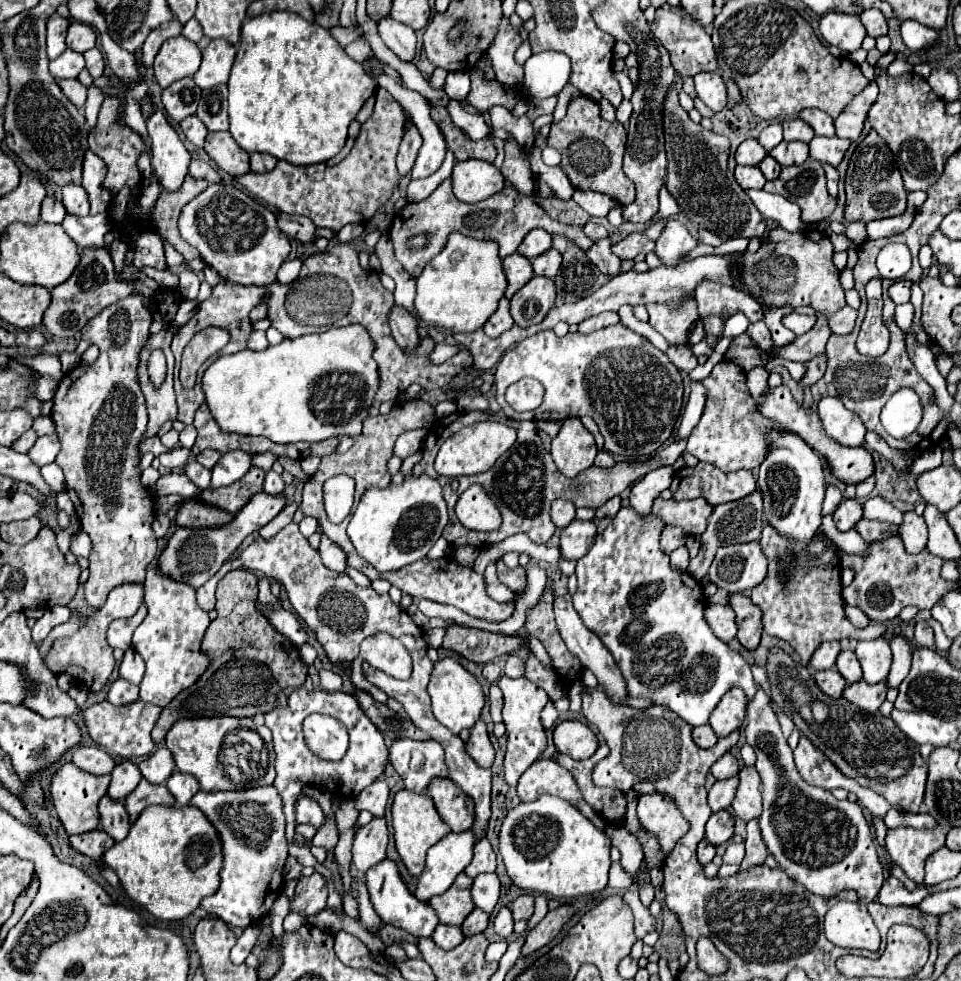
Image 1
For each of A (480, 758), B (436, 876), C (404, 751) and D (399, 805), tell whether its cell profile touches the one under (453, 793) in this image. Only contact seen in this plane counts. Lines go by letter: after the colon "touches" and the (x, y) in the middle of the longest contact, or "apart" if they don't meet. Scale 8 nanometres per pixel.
A: apart
B: touches (460, 831)
C: touches (433, 779)
D: touches (438, 811)

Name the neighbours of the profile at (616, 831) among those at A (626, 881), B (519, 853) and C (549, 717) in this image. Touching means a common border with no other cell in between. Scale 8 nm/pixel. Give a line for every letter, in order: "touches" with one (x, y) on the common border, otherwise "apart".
A: touches (626, 870)
B: touches (607, 835)
C: apart

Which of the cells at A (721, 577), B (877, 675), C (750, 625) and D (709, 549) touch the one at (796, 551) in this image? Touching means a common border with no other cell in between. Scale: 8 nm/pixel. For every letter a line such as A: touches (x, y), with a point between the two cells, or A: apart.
A: touches (767, 565)
B: touches (868, 639)
C: touches (760, 610)
D: touches (761, 530)

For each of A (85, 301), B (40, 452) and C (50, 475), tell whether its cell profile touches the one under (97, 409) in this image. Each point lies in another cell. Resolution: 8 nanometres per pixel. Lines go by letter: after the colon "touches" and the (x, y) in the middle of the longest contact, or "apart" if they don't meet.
A: touches (102, 310)
B: touches (59, 446)
C: touches (63, 474)

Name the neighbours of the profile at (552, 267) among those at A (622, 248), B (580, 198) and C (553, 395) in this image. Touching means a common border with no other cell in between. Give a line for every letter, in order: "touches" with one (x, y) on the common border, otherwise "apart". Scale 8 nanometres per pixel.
A: apart
B: apart
C: apart

